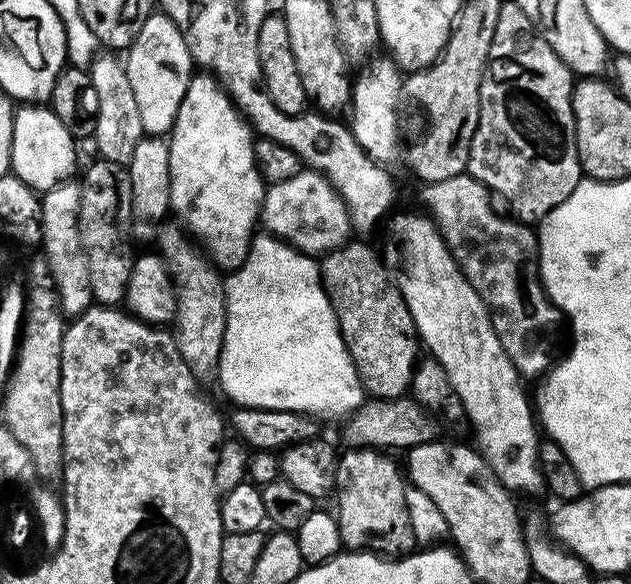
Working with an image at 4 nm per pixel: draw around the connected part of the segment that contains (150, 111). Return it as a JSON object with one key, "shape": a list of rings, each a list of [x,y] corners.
{"shape":[[[162,23],[143,24],[125,52],[125,85],[131,91],[129,99],[137,104],[141,126],[148,137],[166,137],[170,133],[193,75],[193,61],[185,40],[174,24]]]}

